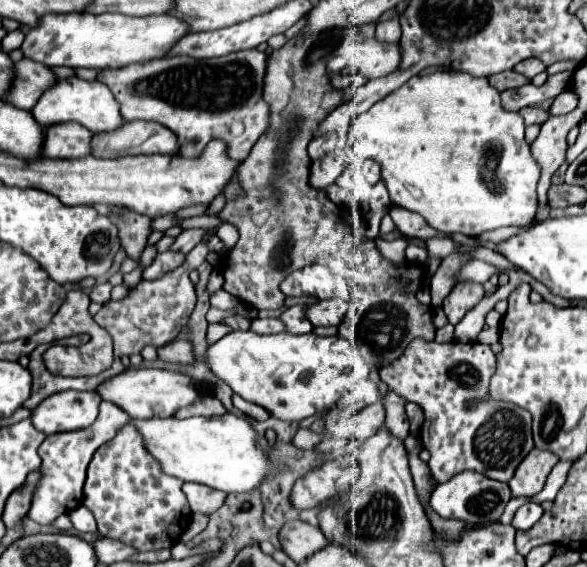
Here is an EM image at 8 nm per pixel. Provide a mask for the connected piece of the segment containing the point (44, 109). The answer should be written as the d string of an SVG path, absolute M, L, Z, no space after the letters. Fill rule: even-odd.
M78 77L70 79L58 79L44 95L38 99L36 107L32 109L34 119L40 125L54 125L54 123L64 123L64 121L76 121L84 127L88 127L92 133L104 133L120 127L124 123L120 115L120 105L110 93L110 89L100 83L100 81L84 81Z

